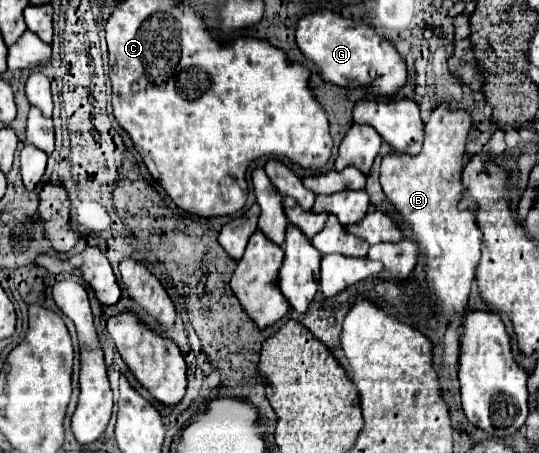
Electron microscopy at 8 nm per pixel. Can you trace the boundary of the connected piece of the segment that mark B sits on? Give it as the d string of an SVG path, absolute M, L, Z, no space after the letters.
M445 105L433 109L425 143L419 155L389 153L381 163L381 187L395 211L407 221L415 243L423 249L425 281L437 295L443 315L449 323L459 321L467 311L469 289L475 277L475 265L481 257L481 231L473 215L473 199L461 187L465 139L471 127L467 111L449 111Z

